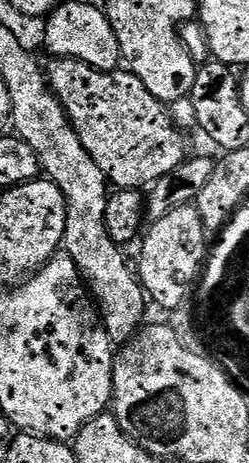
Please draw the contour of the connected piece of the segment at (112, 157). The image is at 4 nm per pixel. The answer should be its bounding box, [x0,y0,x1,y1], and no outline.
[46,57,185,191]

